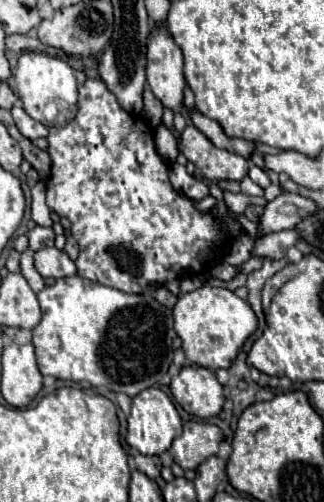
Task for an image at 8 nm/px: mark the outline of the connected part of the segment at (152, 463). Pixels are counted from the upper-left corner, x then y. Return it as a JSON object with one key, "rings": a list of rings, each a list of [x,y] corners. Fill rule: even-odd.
{"rings":[[[137,454],[135,456],[135,464],[137,464],[137,470],[141,470],[143,474],[147,474],[149,478],[157,478],[159,472],[161,472],[161,462],[159,462],[157,456]]]}

